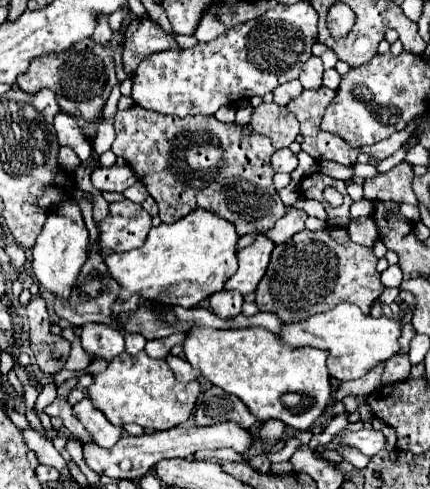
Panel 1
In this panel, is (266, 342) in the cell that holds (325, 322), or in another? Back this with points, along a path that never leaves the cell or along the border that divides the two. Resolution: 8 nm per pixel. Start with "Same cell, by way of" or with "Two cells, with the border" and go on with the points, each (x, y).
Two cells, with the border (277, 334), (277, 338), (292, 349), (310, 346), (325, 350), (327, 352), (327, 366), (332, 379)

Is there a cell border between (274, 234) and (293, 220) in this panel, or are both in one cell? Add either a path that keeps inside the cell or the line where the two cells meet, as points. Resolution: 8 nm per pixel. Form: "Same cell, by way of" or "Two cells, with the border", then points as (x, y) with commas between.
Same cell, by way of (283, 229)

